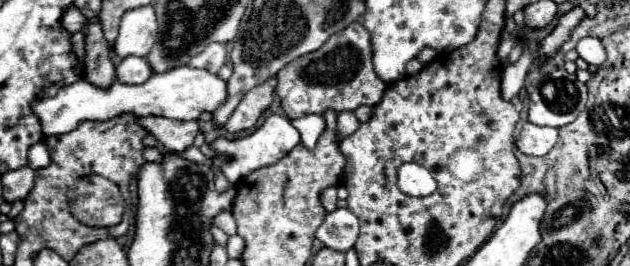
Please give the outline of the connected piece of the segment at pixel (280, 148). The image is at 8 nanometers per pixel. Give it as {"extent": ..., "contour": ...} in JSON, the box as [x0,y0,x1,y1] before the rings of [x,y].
{"extent":[210,115,300,183],"contour":[[[268,115],[264,125],[258,127],[254,133],[246,135],[246,137],[238,137],[238,139],[228,139],[228,137],[218,137],[210,143],[210,149],[216,153],[214,157],[210,157],[210,161],[222,169],[222,173],[226,175],[226,179],[230,183],[238,183],[240,179],[244,179],[246,175],[250,175],[252,171],[258,171],[262,167],[274,165],[276,161],[280,161],[284,155],[288,155],[296,145],[300,143],[300,133],[298,129],[290,123],[288,117],[282,115]]]}

